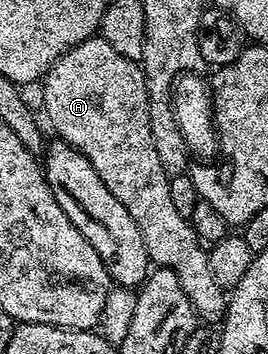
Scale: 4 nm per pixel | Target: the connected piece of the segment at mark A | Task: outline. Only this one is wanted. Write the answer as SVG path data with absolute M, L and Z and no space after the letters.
M96 34L64 54L47 71L41 87L43 108L47 111L48 122L59 135L56 137L89 158L89 166L93 166L101 182L109 186L109 194L113 194L113 198L117 198L117 202L129 210L129 218L137 222L137 230L141 230L141 238L145 238L148 261L177 274L181 290L185 290L196 317L203 319L204 316L207 320L218 321L226 313L229 296L224 288L217 286L217 278L213 278L213 270L209 270L208 249L191 229L191 221L181 218L173 207L169 195L169 177L161 166L161 158L157 158L157 146L153 146L153 130L149 126L149 94L142 67L136 61L125 58L125 54L117 54L109 42Z

